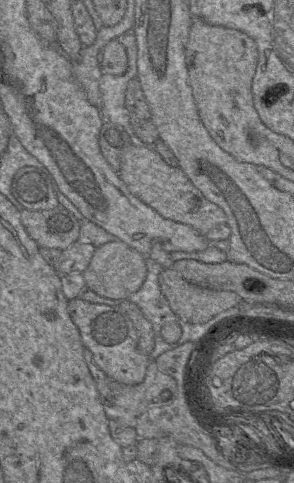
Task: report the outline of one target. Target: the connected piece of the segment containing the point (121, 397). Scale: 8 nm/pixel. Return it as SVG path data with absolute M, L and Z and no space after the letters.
M84 347L84 359L96 383L97 390L104 411L109 419L116 420L126 426L135 427L138 418L154 405L167 405L164 401L176 397L177 382L171 376L162 373L151 360L146 371L146 376L140 384L125 385L108 377L94 362L92 353Z

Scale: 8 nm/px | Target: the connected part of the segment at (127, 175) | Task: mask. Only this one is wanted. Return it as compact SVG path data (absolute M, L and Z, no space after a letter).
M134 142L121 158L118 175L133 195L162 217L189 225L203 236L215 226L227 224L225 212L207 200L179 167L169 166L150 146Z

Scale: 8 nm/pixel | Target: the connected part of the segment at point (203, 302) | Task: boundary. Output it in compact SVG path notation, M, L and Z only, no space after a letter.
M164 268L160 273L159 285L171 310L190 324L206 323L219 313L242 302L234 292L195 286L170 268Z

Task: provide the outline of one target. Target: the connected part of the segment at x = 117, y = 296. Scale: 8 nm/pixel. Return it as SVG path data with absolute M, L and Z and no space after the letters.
M119 239L105 243L97 247L87 269L82 273L86 286L99 296L116 301L122 301L129 298L130 295L137 292L143 285L147 276L146 257L129 247Z

